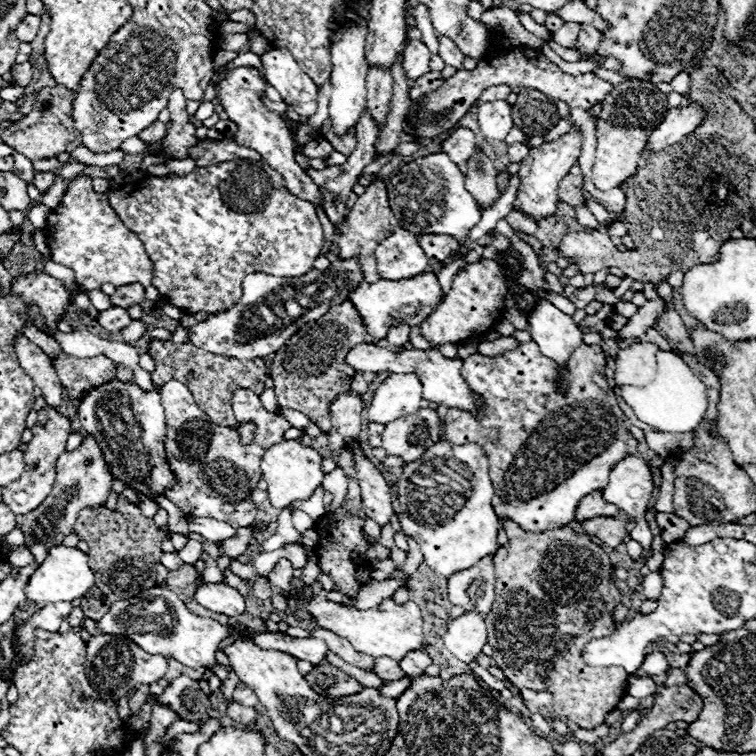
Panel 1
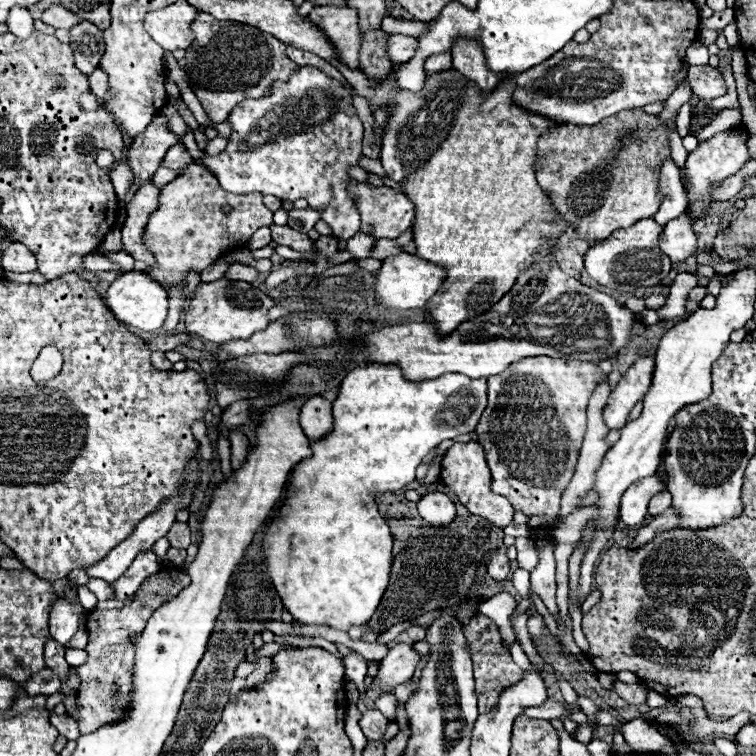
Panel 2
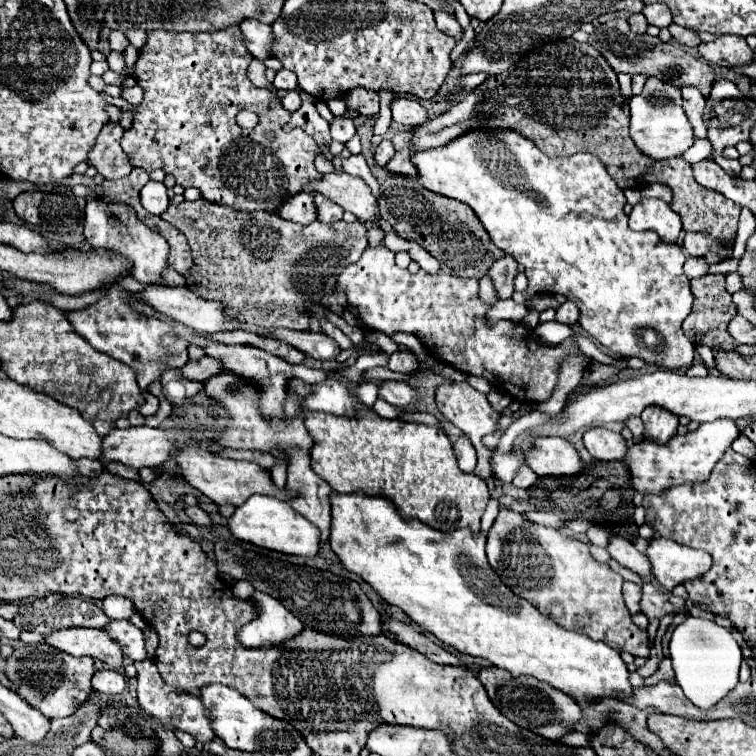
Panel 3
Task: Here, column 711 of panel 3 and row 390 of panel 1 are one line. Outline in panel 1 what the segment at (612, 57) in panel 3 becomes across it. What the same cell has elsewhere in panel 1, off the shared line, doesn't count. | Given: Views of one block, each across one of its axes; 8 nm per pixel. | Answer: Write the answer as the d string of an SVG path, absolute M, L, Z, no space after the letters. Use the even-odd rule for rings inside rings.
M62 352L58 358L54 358L54 368L66 396L74 404L80 404L86 392L102 386L114 376L114 362L106 356L74 358Z

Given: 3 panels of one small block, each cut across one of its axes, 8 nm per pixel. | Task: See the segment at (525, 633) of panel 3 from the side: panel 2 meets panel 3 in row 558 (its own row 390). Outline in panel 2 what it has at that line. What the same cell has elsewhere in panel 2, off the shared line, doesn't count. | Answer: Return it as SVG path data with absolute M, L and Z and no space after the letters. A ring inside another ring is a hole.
M386 364L356 368L342 380L332 408L334 432L324 440L310 442L314 456L294 466L286 506L282 506L280 516L270 524L264 538L268 574L294 620L316 626L326 624L348 632L352 626L360 626L372 618L392 574L392 536L376 510L374 494L404 488L414 480L418 464L442 440L472 432L488 406L486 382L456 372L412 382L404 378L400 366Z

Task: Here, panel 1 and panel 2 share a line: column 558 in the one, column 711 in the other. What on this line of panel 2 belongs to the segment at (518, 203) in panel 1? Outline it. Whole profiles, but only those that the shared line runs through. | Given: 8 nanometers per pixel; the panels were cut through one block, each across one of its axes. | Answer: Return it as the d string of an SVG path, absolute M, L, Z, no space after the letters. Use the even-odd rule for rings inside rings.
M740 124L740 126L732 128L732 130L726 130L726 132L720 132L720 134L712 136L706 142L700 142L698 148L688 154L684 186L686 186L686 192L688 192L688 212L694 214L694 218L706 216L706 208L712 202L710 184L712 182L722 182L728 176L734 176L738 170L744 168L744 164L748 160L752 160L752 156L748 152L748 146L746 146L748 138L750 138L750 134L748 134L746 126Z

